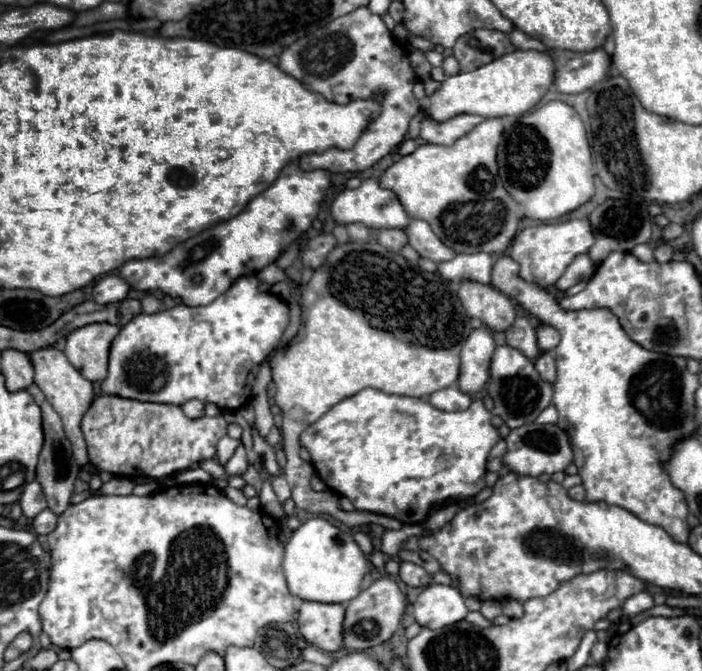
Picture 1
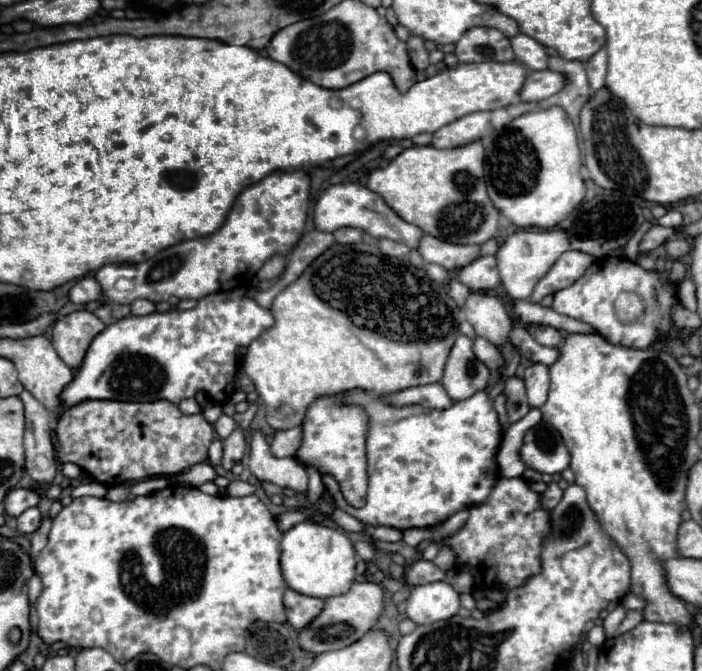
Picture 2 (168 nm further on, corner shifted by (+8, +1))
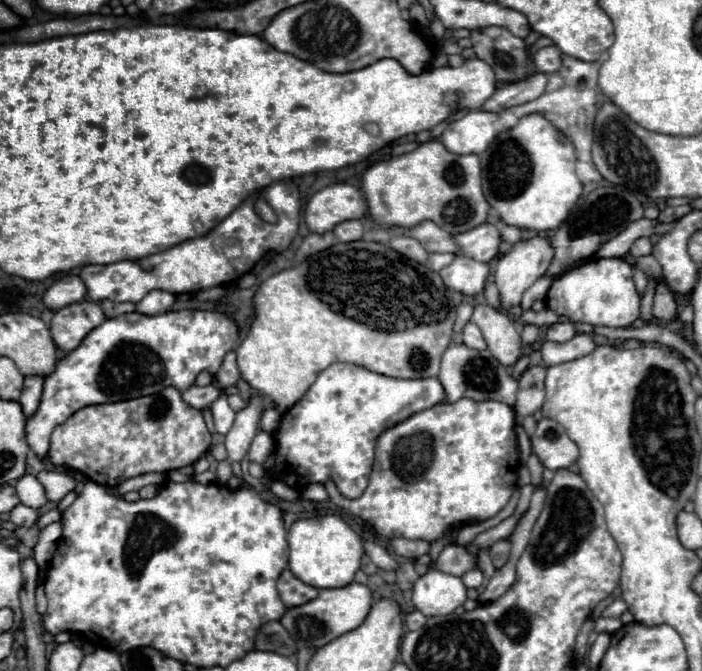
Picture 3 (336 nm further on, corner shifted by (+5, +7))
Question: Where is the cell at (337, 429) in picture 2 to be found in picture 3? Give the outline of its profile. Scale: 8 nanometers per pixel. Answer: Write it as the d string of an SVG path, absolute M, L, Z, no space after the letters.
M330 364L318 374L316 382L306 390L302 400L298 400L298 404L294 404L282 414L280 424L274 430L276 458L270 476L272 480L282 480L284 484L294 486L296 490L304 490L308 484L314 482L324 484L326 480L332 480L346 498L358 498L368 486L378 436L386 428L392 428L394 424L410 418L414 412L432 408L440 402L444 402L444 388L436 378L400 380L370 372L356 364Z

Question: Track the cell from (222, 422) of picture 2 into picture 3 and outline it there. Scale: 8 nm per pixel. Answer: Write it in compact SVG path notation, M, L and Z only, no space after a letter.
M220 394L220 398L210 406L212 410L212 418L214 418L214 426L218 434L226 434L230 430L230 426L234 424L234 410L228 406L228 400L224 394Z

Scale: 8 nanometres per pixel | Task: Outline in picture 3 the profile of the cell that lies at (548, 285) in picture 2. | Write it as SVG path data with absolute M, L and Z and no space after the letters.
M542 276L534 286L530 286L530 288L524 292L524 296L522 296L522 302L520 302L522 310L530 310L530 306L532 306L536 300L544 300L544 298L546 298L546 292L548 292L548 288L550 288L550 284L552 284L556 278L558 278L558 276L554 276L554 278Z

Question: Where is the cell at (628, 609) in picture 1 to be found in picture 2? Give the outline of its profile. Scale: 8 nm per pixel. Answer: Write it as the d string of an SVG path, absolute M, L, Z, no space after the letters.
M617 606L607 618L605 618L605 622L603 622L603 628L605 628L605 634L607 634L607 638L611 638L611 636L615 636L615 630L619 628L619 624L621 624L621 620L625 618L625 606Z

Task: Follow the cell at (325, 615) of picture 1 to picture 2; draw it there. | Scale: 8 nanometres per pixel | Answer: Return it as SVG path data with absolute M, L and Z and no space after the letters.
M285 590L285 608L287 608L287 622L299 632L307 622L313 622L319 616L319 610L323 610L321 598L311 598L297 594L293 590Z

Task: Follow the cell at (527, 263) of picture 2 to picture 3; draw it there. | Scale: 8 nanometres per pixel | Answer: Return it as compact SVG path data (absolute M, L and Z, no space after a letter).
M546 238L520 240L514 248L504 254L494 270L494 282L500 292L502 308L520 304L522 294L544 276L554 250Z

